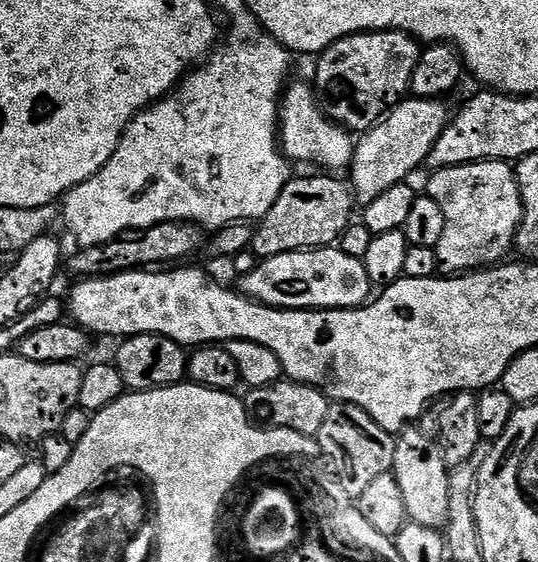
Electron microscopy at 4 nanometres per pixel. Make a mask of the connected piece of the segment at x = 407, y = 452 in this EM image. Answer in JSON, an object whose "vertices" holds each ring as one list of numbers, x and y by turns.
{"vertices":[[407,430,395,442,395,467,393,474,401,486,401,496,405,498,407,518,410,523,446,529,451,518,451,476,447,473,449,461,440,445,423,432]]}

